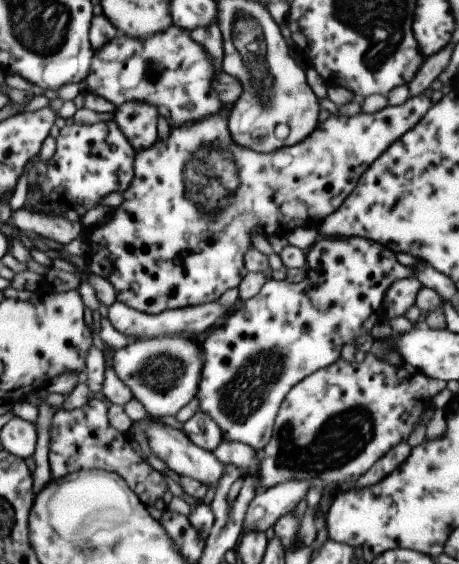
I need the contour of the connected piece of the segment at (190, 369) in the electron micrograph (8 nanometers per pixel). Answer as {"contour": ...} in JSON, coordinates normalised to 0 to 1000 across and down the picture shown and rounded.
{"contour":[[[399,592],[346,594],[329,603],[283,603],[279,612],[246,622],[251,667],[281,688],[285,702],[312,720],[320,736],[338,741],[379,738],[425,704],[438,660],[429,603]]]}

